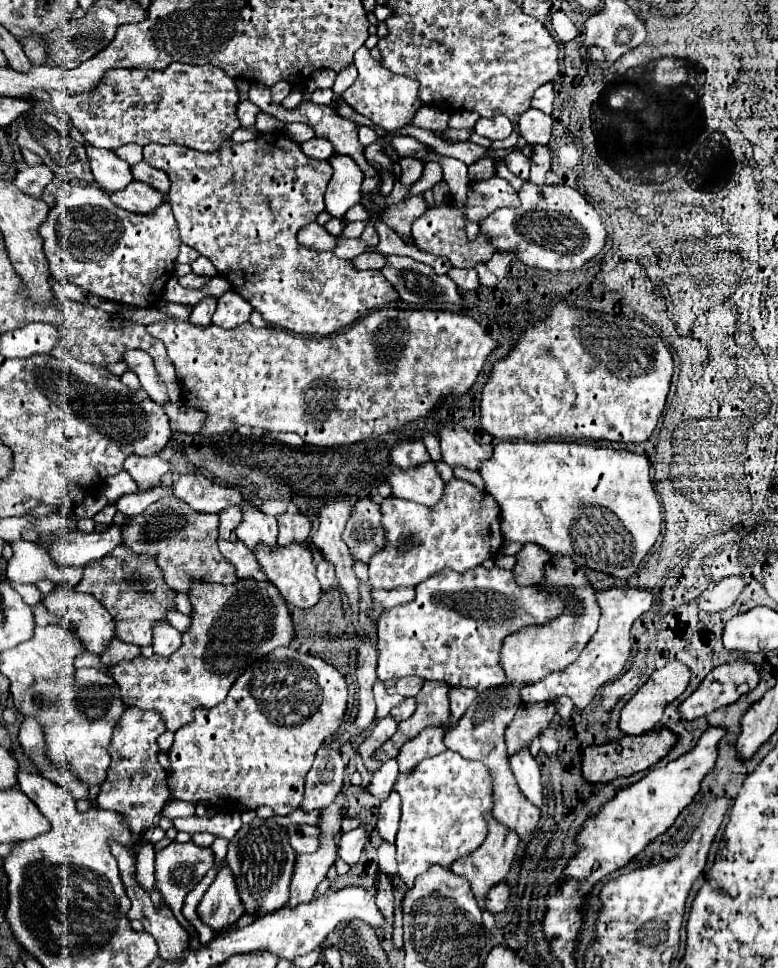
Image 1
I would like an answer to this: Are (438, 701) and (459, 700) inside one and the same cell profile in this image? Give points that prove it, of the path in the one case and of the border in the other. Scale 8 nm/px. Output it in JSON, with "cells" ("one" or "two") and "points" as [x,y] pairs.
{"cells":"two","points":[[451,687],[449,691],[449,699],[452,724]]}

